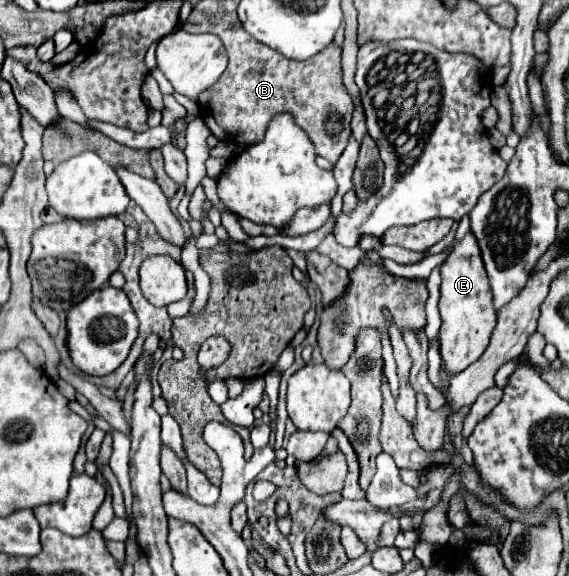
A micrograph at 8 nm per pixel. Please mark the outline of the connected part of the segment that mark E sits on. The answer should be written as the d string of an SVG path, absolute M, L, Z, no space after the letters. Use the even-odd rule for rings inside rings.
M471 232L459 244L453 246L451 254L447 256L441 268L441 278L443 282L439 298L439 354L443 360L443 370L453 376L471 366L485 352L497 318L481 252Z

